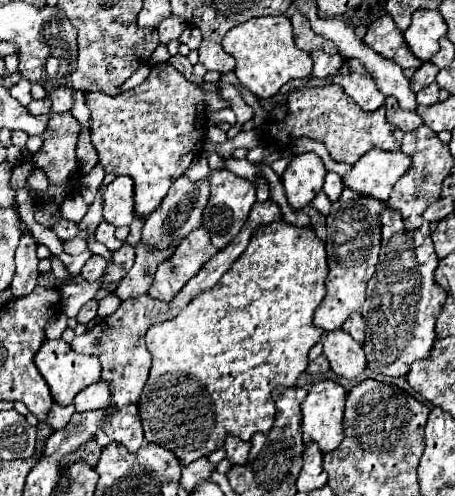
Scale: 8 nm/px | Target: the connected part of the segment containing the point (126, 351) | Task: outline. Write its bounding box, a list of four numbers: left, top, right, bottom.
[71,198,283,406]

